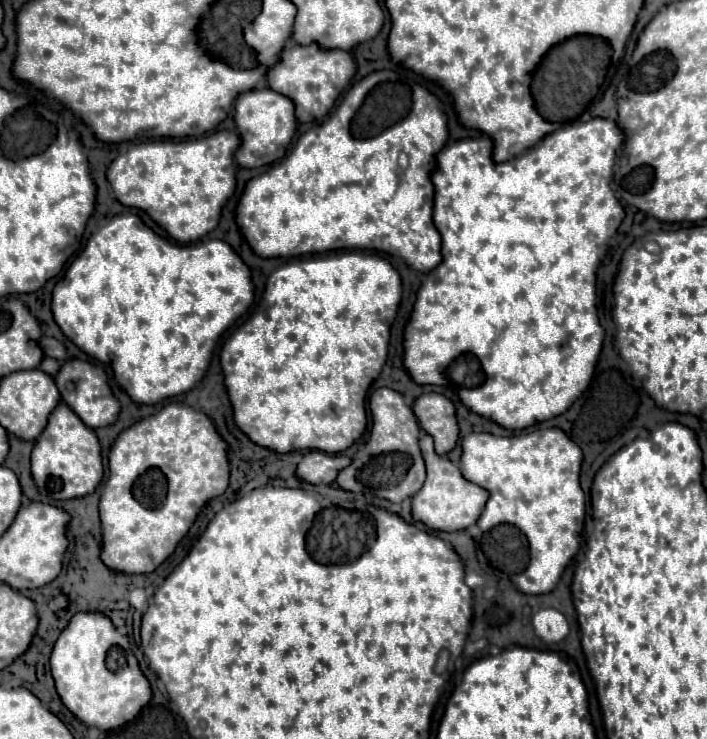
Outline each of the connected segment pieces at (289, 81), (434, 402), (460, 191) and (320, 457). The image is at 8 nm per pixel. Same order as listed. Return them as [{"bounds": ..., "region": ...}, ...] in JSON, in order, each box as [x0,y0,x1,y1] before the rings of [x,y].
[{"bounds":[269,43,357,123],"region":[[[317,43],[291,45],[281,53],[281,63],[277,63],[277,67],[269,71],[269,87],[293,99],[297,109],[297,121],[309,123],[309,121],[323,119],[323,103],[325,103],[325,115],[331,111],[339,93],[353,79],[355,71],[357,71],[357,63],[349,51],[321,49]]]},{"bounds":[413,393,459,455],"region":[[[427,393],[413,403],[413,411],[421,427],[433,435],[435,451],[439,455],[447,455],[459,439],[459,423],[453,401],[441,393]]]},{"bounds":[405,117,625,429],"region":[[[595,117],[587,123],[567,125],[561,131],[553,131],[547,135],[537,147],[531,147],[523,155],[507,161],[495,163],[493,161],[493,139],[487,135],[455,141],[445,145],[437,155],[437,171],[433,173],[435,185],[435,207],[433,207],[433,221],[443,237],[443,261],[425,277],[427,281],[421,285],[417,293],[417,301],[411,313],[411,321],[405,327],[405,367],[415,383],[419,385],[441,385],[441,387],[455,387],[459,399],[475,413],[485,415],[499,423],[505,429],[525,429],[535,423],[553,419],[565,413],[587,389],[601,347],[605,331],[597,317],[597,267],[600,265],[603,253],[606,253],[608,241],[615,235],[617,227],[621,225],[625,211],[619,199],[611,191],[611,175],[615,165],[617,149],[623,145],[625,133],[617,125],[617,121],[607,121]]]},{"bounds":[297,451,351,485],"region":[[[311,451],[303,457],[303,461],[297,467],[297,475],[303,481],[309,481],[313,485],[319,483],[333,483],[337,479],[337,473],[351,463],[351,457],[347,455],[331,455],[323,451]]]}]

